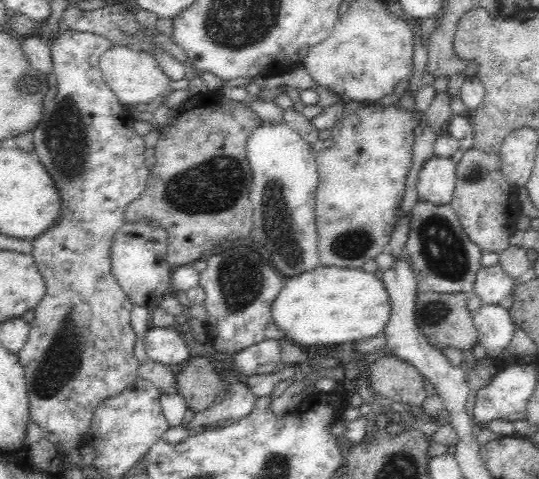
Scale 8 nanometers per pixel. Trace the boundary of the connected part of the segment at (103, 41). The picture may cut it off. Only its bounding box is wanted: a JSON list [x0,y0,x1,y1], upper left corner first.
[18,29,150,459]

